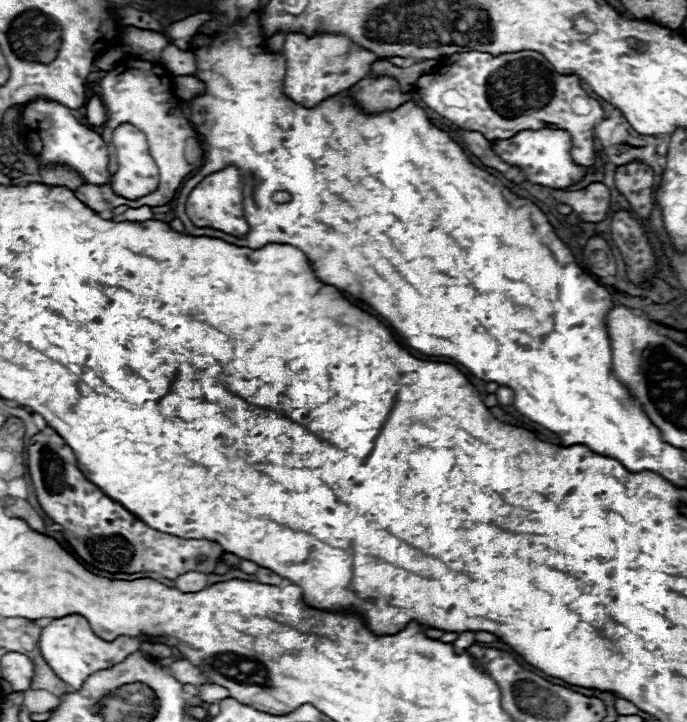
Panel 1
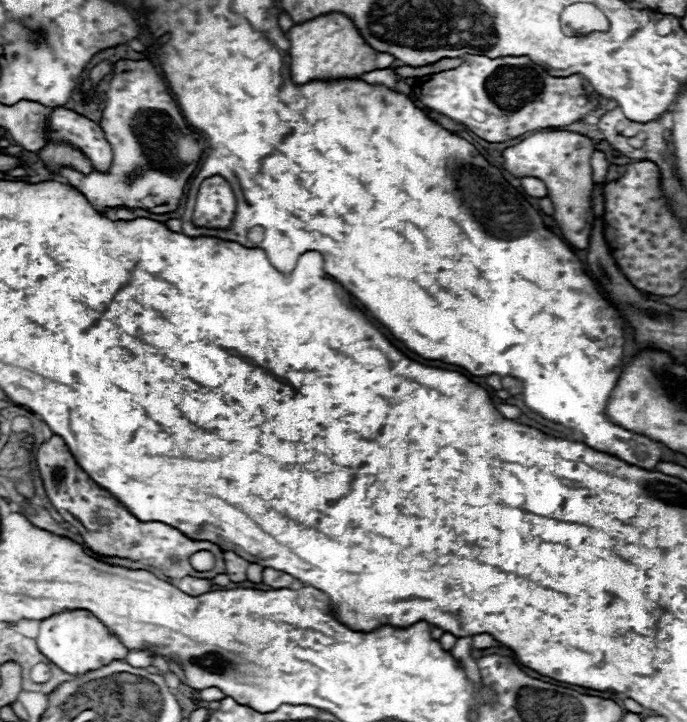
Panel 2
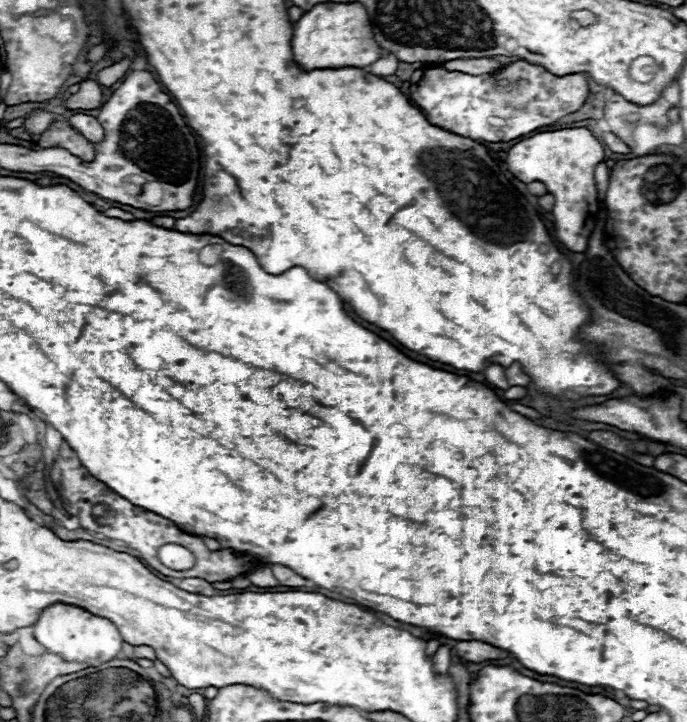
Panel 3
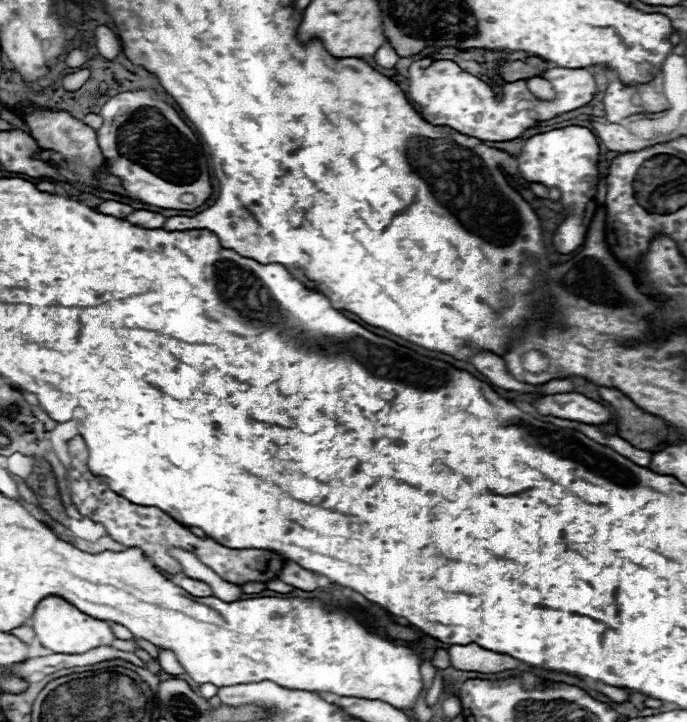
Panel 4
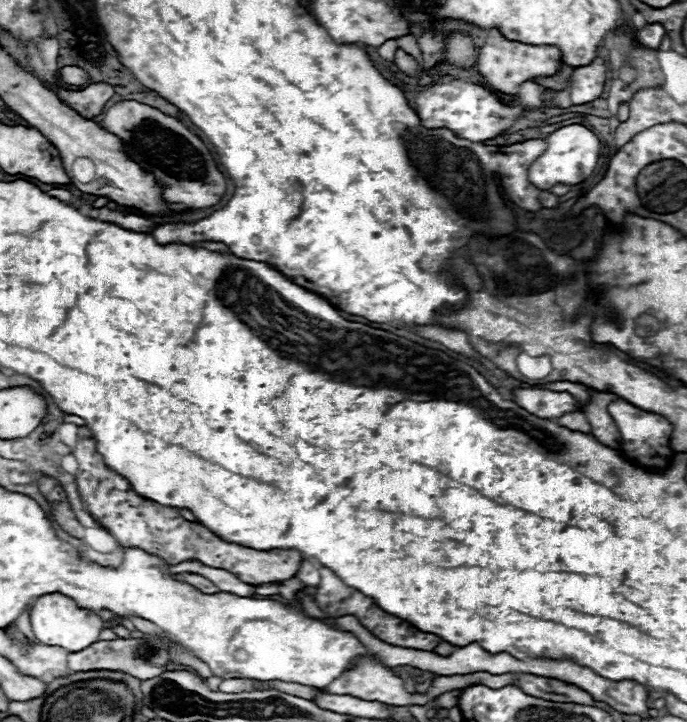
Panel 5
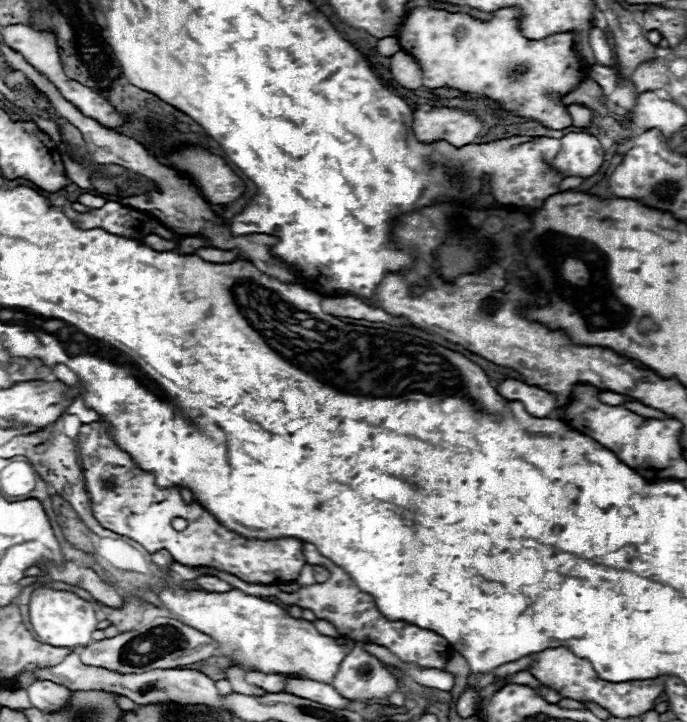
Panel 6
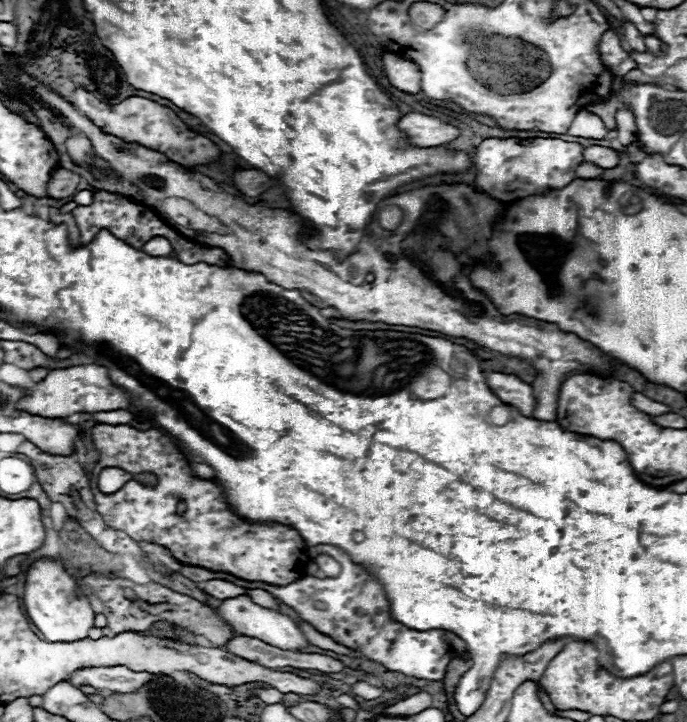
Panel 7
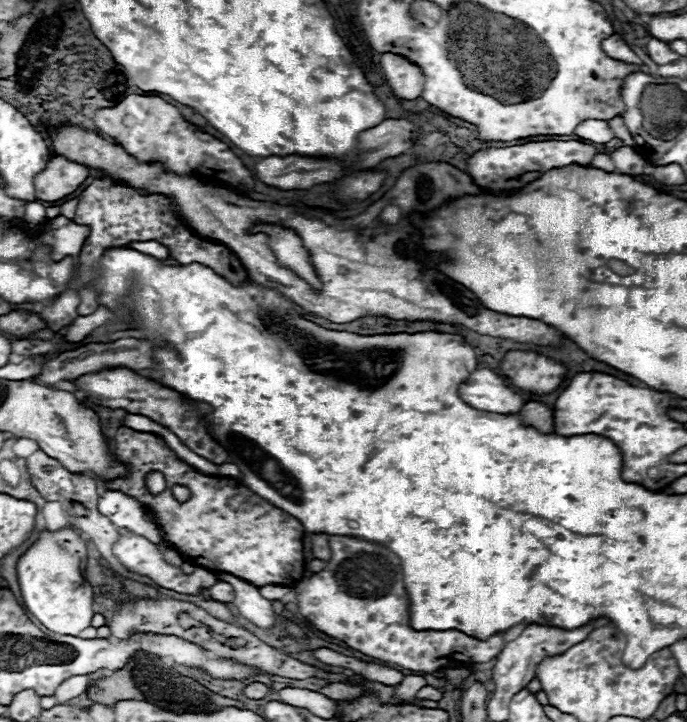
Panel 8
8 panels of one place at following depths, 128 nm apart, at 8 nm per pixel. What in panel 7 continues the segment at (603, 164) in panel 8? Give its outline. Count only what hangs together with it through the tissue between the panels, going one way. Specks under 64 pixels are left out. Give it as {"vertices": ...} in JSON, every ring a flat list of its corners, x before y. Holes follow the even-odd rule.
{"vertices":[[584,162,584,164,580,164,576,168,576,176,574,178,598,178,598,176,602,176,602,172,604,170,600,166,596,166,592,162]]}

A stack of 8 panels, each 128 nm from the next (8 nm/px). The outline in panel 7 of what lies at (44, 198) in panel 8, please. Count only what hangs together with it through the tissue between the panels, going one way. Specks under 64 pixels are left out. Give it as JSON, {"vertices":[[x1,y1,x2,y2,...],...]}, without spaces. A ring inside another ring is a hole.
{"vertices":[[58,166,50,176,46,194,48,194,48,198,66,198,76,192,78,184,80,184,80,176,76,172,70,172,70,170]]}

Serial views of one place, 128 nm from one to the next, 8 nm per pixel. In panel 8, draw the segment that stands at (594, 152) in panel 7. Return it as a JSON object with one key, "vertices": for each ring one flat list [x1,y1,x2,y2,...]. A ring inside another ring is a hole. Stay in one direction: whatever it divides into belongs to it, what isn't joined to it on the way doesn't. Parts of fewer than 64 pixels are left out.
{"vertices":[[630,146,618,148,618,150,612,152,610,156,614,158,616,172,620,172,620,174,638,176,638,174,642,174,642,170,644,170,644,158,642,158,640,154,636,154,634,148,630,148]]}

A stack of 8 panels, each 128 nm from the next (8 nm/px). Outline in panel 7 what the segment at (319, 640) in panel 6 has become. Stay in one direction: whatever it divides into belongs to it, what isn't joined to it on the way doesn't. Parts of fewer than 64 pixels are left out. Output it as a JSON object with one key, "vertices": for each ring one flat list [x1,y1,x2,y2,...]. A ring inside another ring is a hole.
{"vertices":[[246,594,224,600,222,606,220,606,220,616,222,616,238,634,258,638,258,640,262,640,262,642,266,642,266,644,272,644,272,646,278,646,278,648,282,648,282,650,296,650,296,652,300,652,300,648,304,648,304,646,308,644,308,640,304,638,302,630,300,630,288,616,254,604,252,598,246,596]]}

